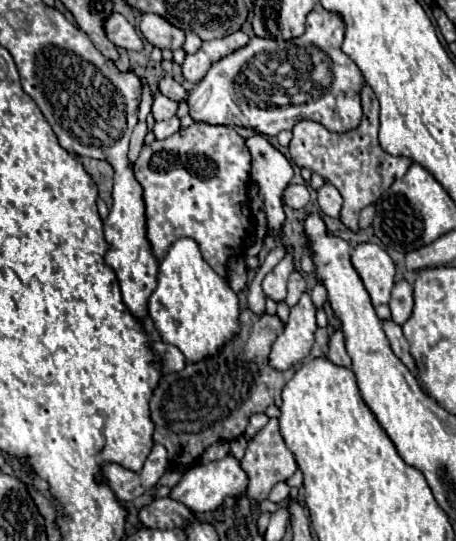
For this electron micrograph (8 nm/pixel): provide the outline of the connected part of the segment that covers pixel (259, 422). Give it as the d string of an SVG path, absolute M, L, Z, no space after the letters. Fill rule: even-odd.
M255 414L251 420L249 420L249 428L247 428L247 434L245 434L245 438L251 438L261 426L265 426L267 424L267 416L265 414Z

